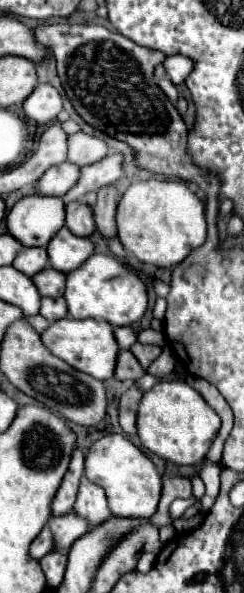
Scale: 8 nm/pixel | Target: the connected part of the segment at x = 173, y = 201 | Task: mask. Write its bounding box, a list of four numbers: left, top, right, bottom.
[117,181,207,267]

